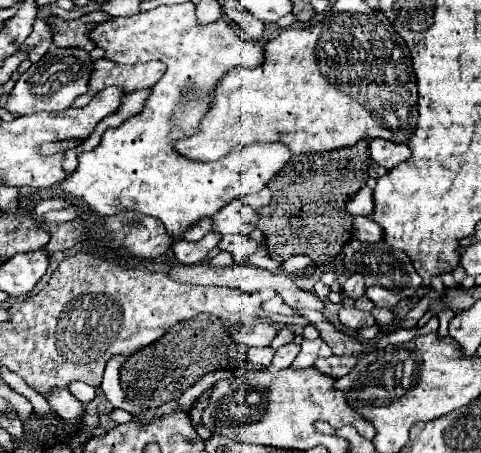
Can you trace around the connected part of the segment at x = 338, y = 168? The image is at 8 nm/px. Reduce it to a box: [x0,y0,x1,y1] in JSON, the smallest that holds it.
[258,140,372,262]

